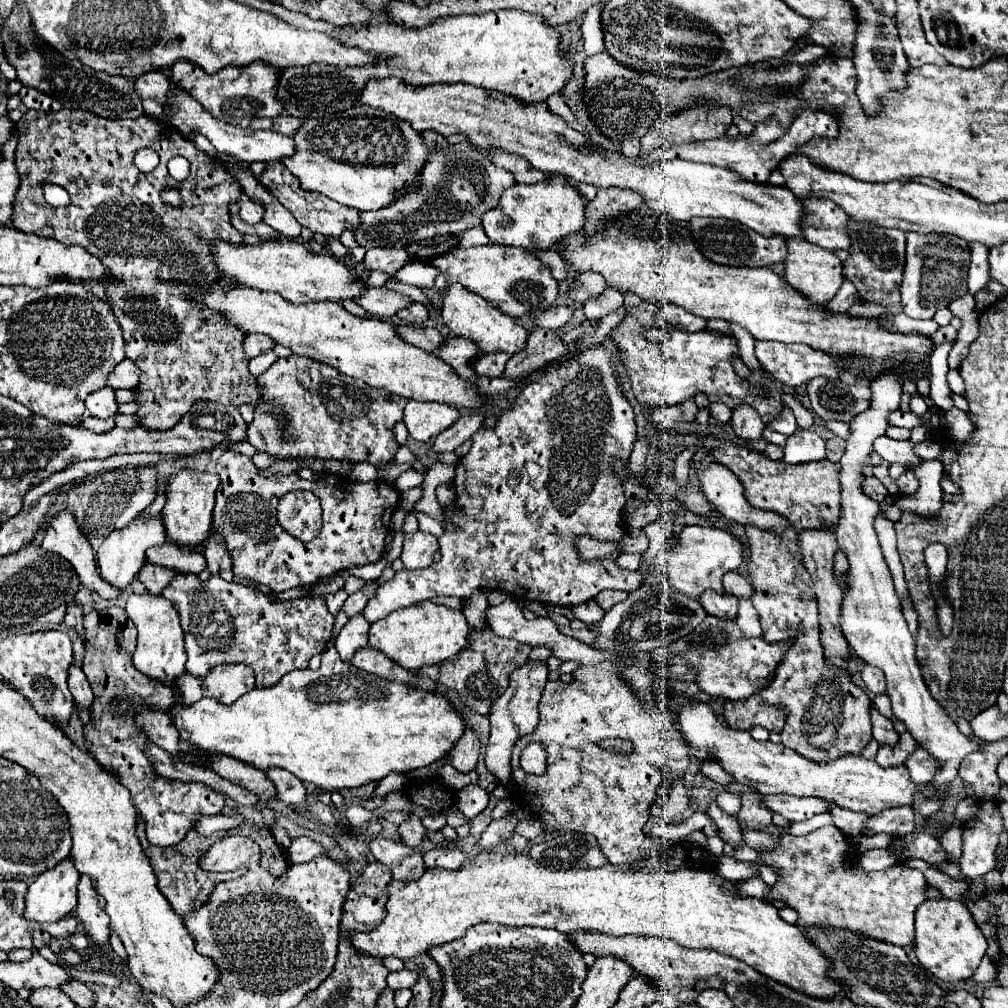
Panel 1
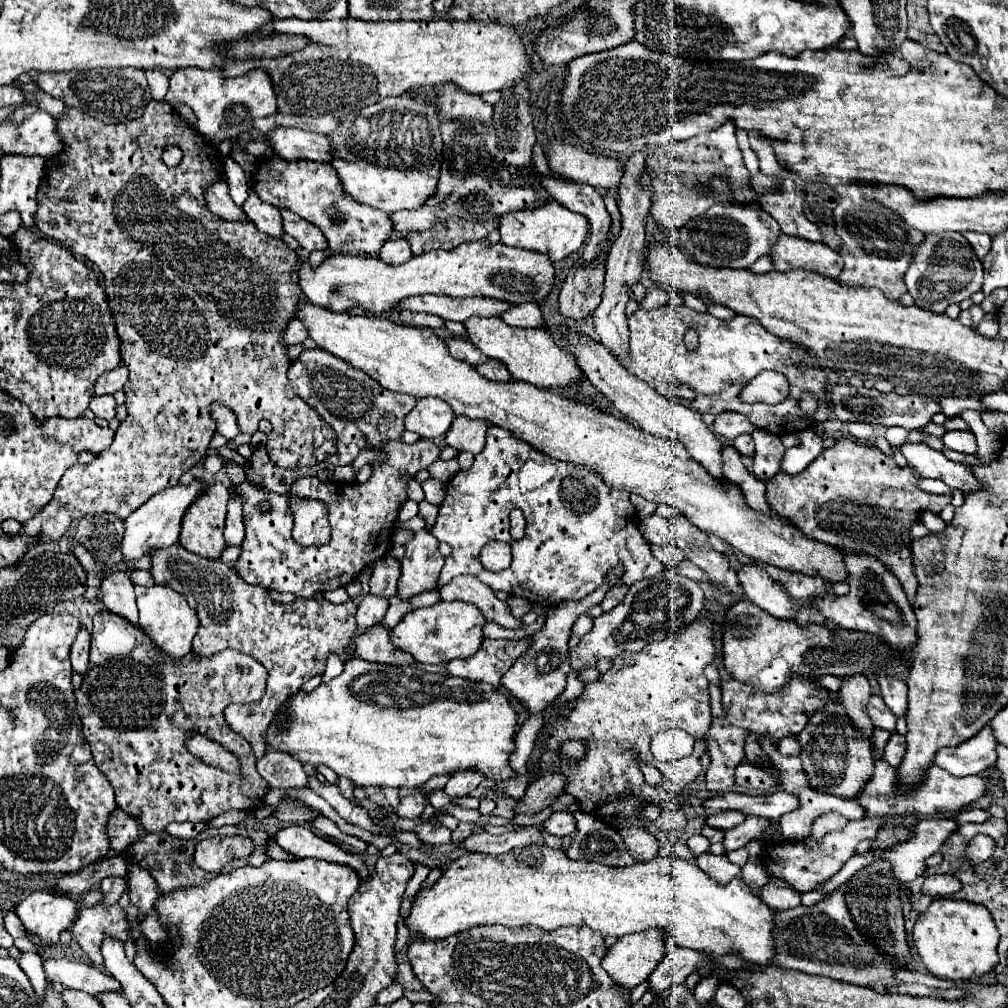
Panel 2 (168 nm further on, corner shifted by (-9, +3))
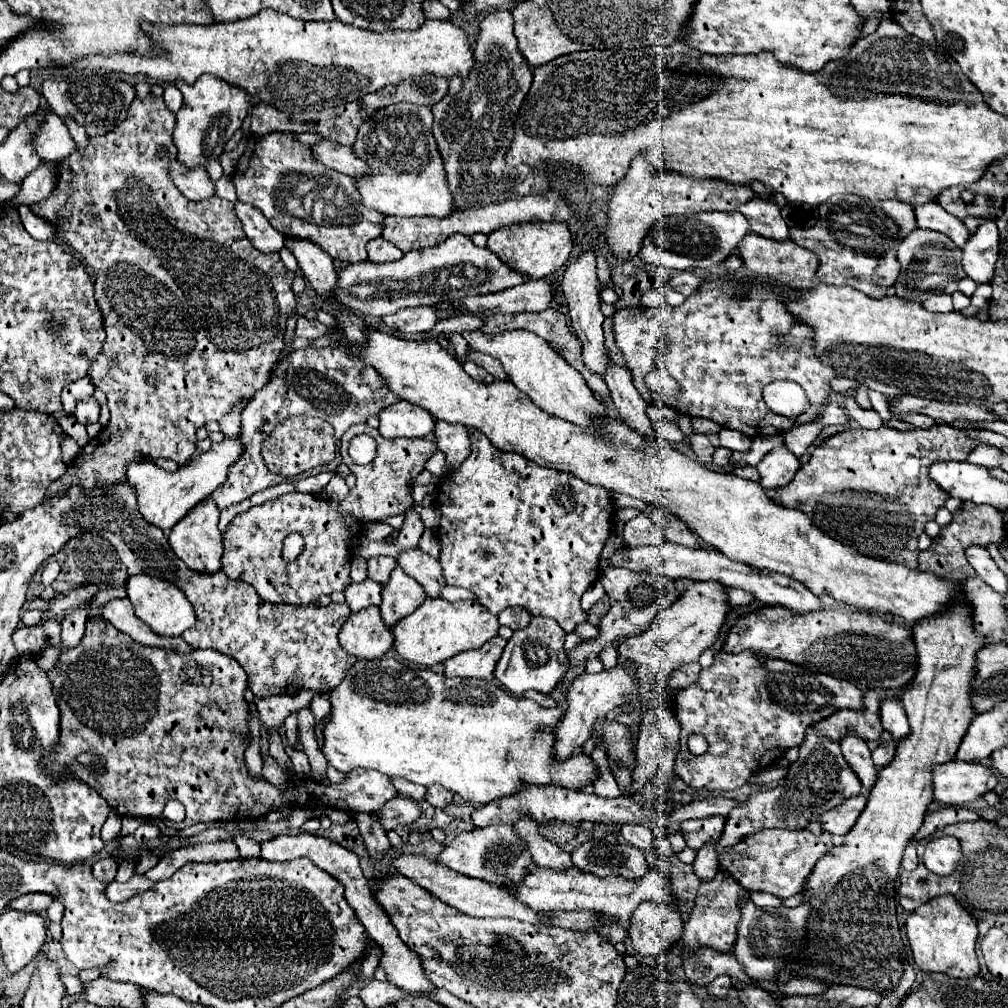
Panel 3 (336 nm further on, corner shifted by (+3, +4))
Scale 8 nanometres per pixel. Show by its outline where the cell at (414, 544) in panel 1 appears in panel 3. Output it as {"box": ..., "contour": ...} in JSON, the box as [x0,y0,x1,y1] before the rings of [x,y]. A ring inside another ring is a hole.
{"box":[380,567,426,629],"contour":[[[400,567],[392,571],[390,581],[382,589],[382,603],[380,603],[380,615],[384,625],[390,629],[400,619],[410,615],[420,603],[424,603],[426,593],[412,581],[412,577],[404,575]]]}

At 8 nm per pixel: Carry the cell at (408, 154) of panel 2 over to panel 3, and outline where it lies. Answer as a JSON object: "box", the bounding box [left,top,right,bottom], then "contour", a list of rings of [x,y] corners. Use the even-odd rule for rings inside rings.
{"box":[352,103,454,219],"contour":[[[400,103],[400,105],[390,105],[388,109],[382,109],[380,113],[372,115],[372,119],[364,121],[364,127],[360,127],[352,149],[368,165],[384,165],[384,171],[372,171],[372,175],[356,179],[362,201],[370,209],[380,211],[382,215],[438,217],[438,219],[454,213],[454,197],[448,189],[444,163],[436,147],[436,139],[432,135],[432,111],[428,107],[420,107],[414,103]]]}

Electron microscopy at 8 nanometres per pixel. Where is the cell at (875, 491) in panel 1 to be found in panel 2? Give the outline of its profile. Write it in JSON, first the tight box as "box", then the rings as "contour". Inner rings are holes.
{"box":[766,438,952,602],"contour":[[[840,438],[800,474],[790,476],[780,470],[774,478],[766,480],[766,502],[808,538],[842,550],[876,554],[902,582],[908,600],[914,602],[918,582],[910,558],[910,526],[922,510],[942,512],[952,500],[950,494],[936,496],[920,490],[916,484],[918,476],[916,470],[900,468],[894,458],[874,446]]]}

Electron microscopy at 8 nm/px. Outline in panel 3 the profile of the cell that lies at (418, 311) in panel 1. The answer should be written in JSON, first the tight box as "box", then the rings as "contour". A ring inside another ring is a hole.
{"box":[382,307,436,333],"contour":[[[416,307],[416,309],[402,309],[400,313],[382,317],[382,323],[392,331],[400,333],[422,333],[434,327],[436,311],[432,307]]]}

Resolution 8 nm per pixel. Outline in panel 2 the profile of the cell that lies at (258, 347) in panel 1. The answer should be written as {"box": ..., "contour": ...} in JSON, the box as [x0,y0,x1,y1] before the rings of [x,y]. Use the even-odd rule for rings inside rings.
{"box":[282,318,308,346],"contour":[[[292,318],[292,320],[288,322],[288,326],[282,330],[282,342],[284,342],[286,346],[300,344],[300,342],[304,342],[306,338],[308,338],[306,326],[304,326],[300,320],[296,320],[296,318]]]}

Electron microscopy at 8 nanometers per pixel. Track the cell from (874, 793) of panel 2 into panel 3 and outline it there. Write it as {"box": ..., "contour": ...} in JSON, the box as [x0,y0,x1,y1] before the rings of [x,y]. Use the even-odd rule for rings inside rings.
{"box":[934,761,998,805],"contour":[[[948,761],[934,769],[934,799],[948,805],[966,805],[998,785],[990,767],[968,761]]]}

